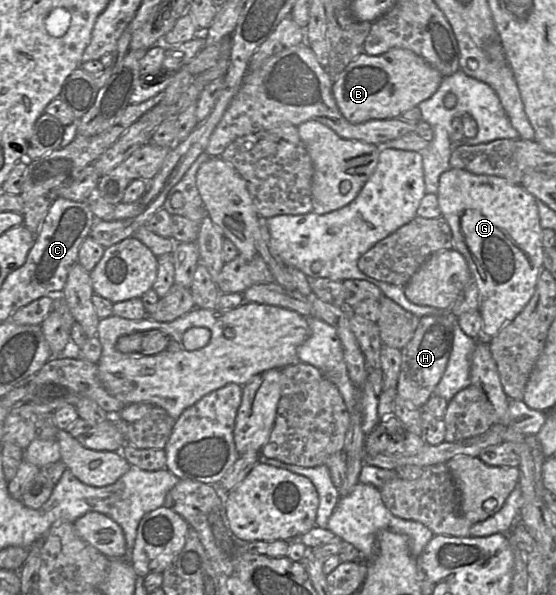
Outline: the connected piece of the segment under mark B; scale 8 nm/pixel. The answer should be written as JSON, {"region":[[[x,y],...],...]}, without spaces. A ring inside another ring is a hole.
{"region":[[[392,48],[377,56],[362,52],[334,78],[332,94],[344,118],[358,124],[371,119],[400,117],[405,111],[431,97],[443,78],[422,57],[407,49]]]}

